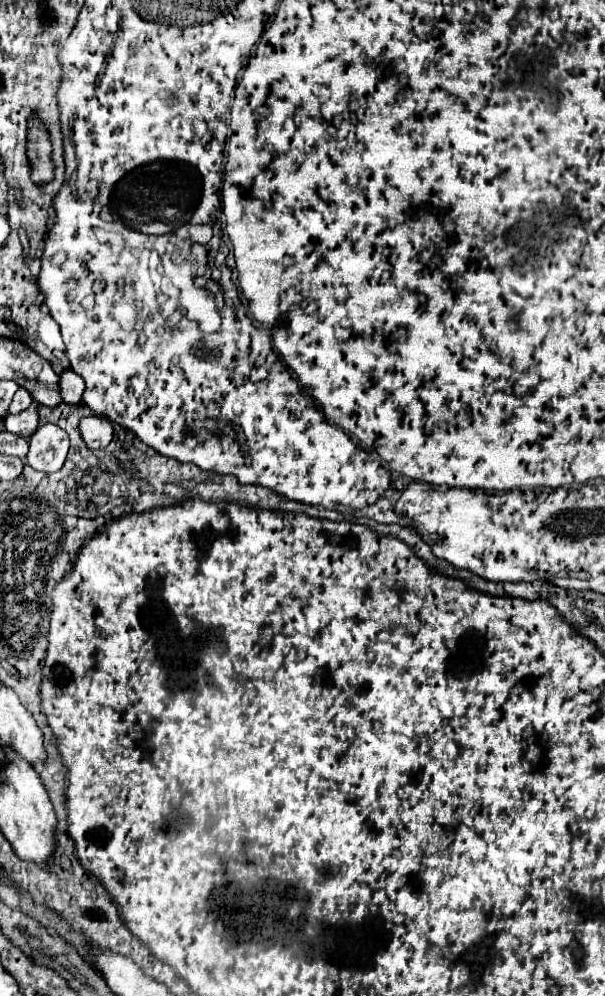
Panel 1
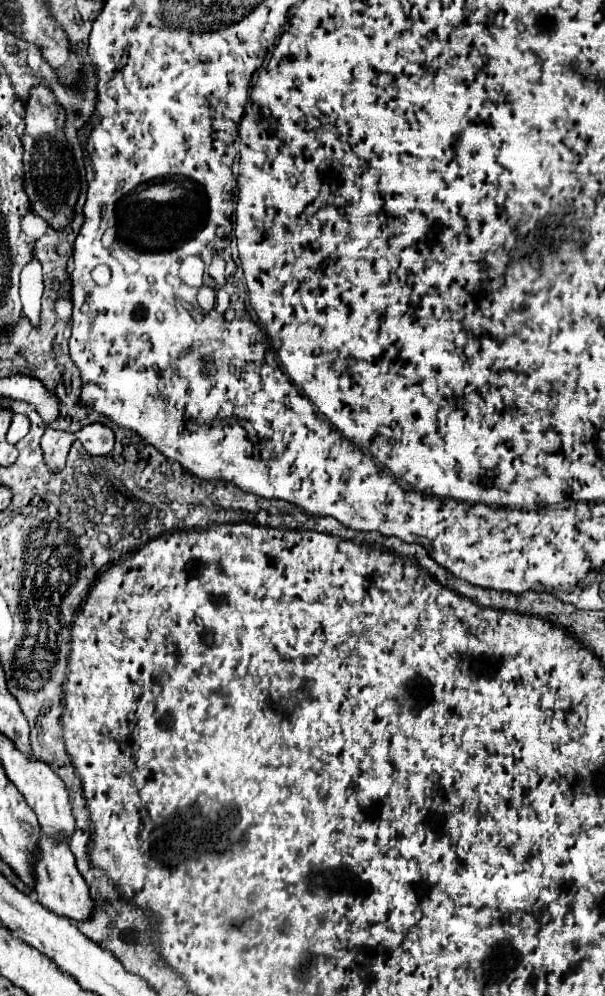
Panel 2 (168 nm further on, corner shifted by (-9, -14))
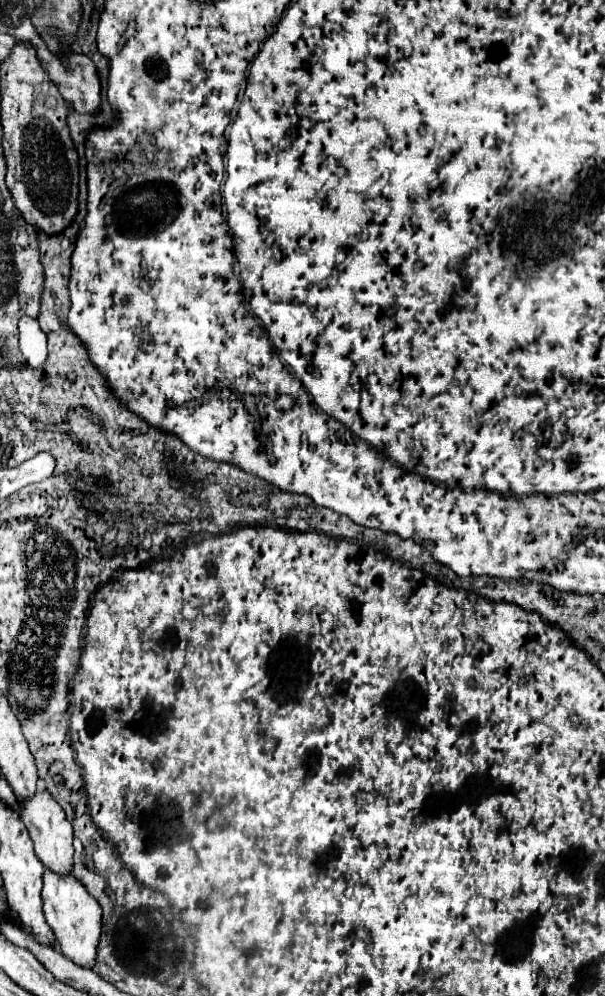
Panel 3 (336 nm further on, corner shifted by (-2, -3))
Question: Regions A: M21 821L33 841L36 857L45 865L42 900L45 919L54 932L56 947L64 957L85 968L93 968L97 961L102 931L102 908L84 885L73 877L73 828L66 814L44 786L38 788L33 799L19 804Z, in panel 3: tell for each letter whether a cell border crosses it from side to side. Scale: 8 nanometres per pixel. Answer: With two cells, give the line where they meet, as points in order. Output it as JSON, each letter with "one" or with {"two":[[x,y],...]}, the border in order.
{"A":{"two":[[45,869],[47,868],[60,876],[72,876]]}}

